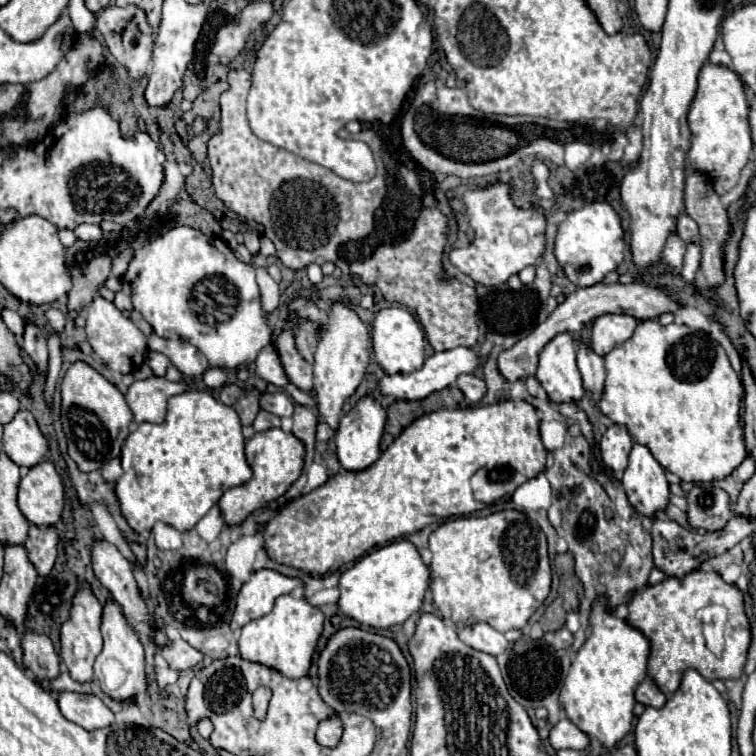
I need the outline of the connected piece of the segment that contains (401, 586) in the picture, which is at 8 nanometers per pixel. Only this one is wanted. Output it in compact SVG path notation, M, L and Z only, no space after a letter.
M397 541L361 557L341 575L339 609L343 615L359 621L365 627L389 629L393 625L401 625L419 611L427 587L429 567L421 561L415 545L409 541Z

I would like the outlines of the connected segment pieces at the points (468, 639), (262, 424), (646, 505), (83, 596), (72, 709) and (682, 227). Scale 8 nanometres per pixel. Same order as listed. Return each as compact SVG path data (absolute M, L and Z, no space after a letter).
M477 623L477 625L471 625L471 627L465 627L463 631L459 631L459 639L477 649L477 651L483 651L483 653L489 653L493 657L501 655L505 649L507 649L507 639L503 633L495 631L491 625L487 623Z
M259 411L257 419L253 421L253 429L255 429L257 433L261 433L261 431L267 431L267 429L279 427L279 423L281 423L281 419L279 419L277 415L267 413L267 411Z
M635 443L631 449L629 465L623 473L621 485L629 503L645 517L659 513L669 503L669 483L665 479L665 469L641 443Z
M83 585L81 591L73 599L69 621L65 621L63 627L61 627L61 659L67 665L69 675L77 683L93 681L93 661L95 661L95 657L99 655L99 649L101 649L101 631L99 631L101 617L103 617L101 603L91 593L91 589L87 585Z
M61 691L57 693L59 709L61 713L85 727L85 729L99 729L107 727L113 723L113 713L103 705L103 701L95 695L81 695L81 693L71 693L71 691Z
M681 213L681 217L677 219L677 231L685 239L686 244L700 243L698 225L695 225L695 221L691 221L691 217L687 217L687 213Z

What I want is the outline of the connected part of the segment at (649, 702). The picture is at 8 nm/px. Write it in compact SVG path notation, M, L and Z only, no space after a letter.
M645 679L635 691L635 699L645 707L663 707L667 697L657 689L657 685L651 679Z

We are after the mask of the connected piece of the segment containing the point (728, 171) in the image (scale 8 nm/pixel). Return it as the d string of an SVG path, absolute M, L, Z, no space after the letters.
M705 63L699 71L699 87L689 111L691 149L687 155L687 167L703 169L703 173L707 173L707 179L711 181L711 187L719 195L731 191L737 185L741 171L749 163L753 139L747 113L749 107L739 77L731 69Z

